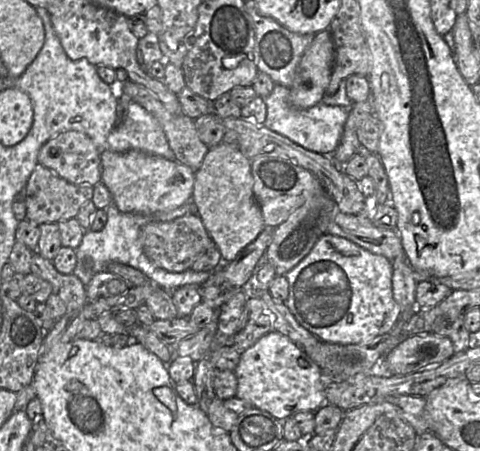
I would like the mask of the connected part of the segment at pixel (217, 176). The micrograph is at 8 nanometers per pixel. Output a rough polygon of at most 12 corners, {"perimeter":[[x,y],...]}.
{"perimeter":[[209,148],[192,201],[223,262],[264,230],[251,161]]}

